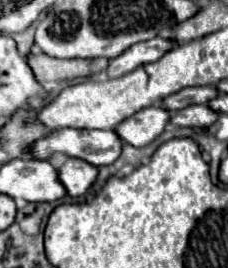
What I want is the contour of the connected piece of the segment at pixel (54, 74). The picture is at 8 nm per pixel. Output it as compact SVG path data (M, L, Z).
M31 53L27 57L27 63L39 83L89 77L107 69L107 61L109 59L55 59L45 53Z

